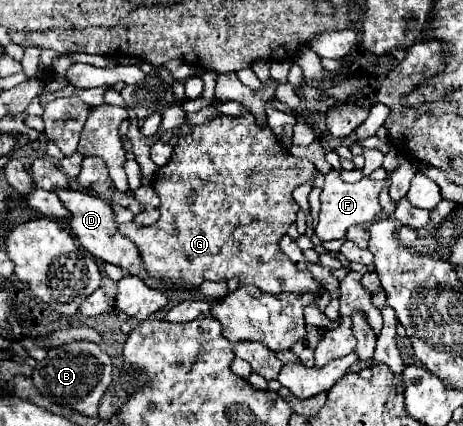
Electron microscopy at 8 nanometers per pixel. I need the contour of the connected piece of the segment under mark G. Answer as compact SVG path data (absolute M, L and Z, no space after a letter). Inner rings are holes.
M245 108L239 118L219 116L207 124L193 126L193 132L187 134L187 142L179 138L173 158L157 170L157 180L153 184L161 200L159 222L147 228L128 222L119 225L118 230L135 242L147 276L161 280L173 290L195 290L205 280L229 282L233 278L237 278L239 284L251 284L269 294L279 294L281 290L319 290L321 284L313 280L309 272L299 272L279 248L279 240L287 234L289 224L295 222L295 214L299 212L291 192L299 184L305 184L313 172L315 166L309 160L293 158L271 128L259 128Z

